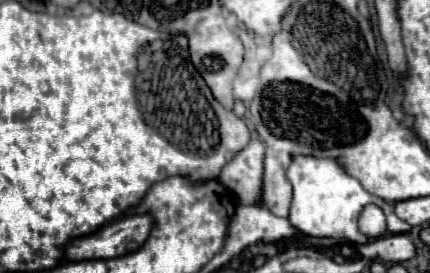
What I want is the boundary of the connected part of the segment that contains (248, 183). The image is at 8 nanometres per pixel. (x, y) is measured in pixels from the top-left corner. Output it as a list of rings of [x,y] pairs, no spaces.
[[[252,139],[242,151],[234,155],[232,161],[222,167],[220,181],[238,195],[242,205],[258,203],[258,185],[262,185],[262,157],[262,141]]]

